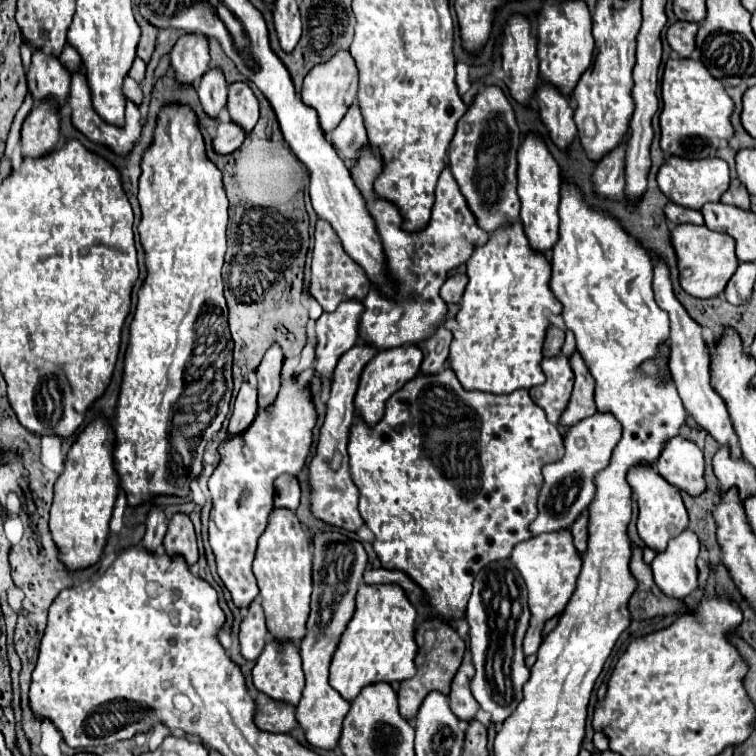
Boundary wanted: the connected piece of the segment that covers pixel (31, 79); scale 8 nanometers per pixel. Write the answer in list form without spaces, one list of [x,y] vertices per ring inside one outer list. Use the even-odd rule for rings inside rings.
[[[34,49],[28,71],[28,89],[32,91],[34,101],[42,101],[42,97],[54,97],[58,105],[66,105],[70,71],[58,57],[48,55],[42,49]]]

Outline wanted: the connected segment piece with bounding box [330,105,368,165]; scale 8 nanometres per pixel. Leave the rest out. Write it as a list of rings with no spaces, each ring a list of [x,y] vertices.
[[[352,105],[348,109],[348,113],[342,117],[340,125],[330,133],[330,141],[338,149],[342,161],[346,165],[350,165],[356,159],[358,149],[368,141],[360,105]]]

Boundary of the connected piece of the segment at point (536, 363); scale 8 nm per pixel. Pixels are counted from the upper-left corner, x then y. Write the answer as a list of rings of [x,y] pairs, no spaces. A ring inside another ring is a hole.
[[[516,221],[516,223],[502,225],[498,231],[494,231],[486,245],[474,249],[474,253],[468,259],[466,265],[468,265],[468,285],[466,285],[466,291],[464,291],[464,297],[462,297],[462,303],[460,303],[460,311],[456,315],[458,327],[452,331],[454,339],[452,339],[452,345],[450,345],[450,367],[456,371],[456,377],[460,379],[464,389],[490,391],[490,393],[510,393],[510,391],[520,389],[520,387],[522,389],[530,389],[534,385],[542,385],[542,381],[546,381],[546,377],[542,373],[542,367],[540,367],[540,363],[542,363],[542,345],[544,345],[544,339],[546,339],[546,331],[550,327],[550,317],[562,313],[562,305],[558,303],[558,299],[552,295],[552,291],[548,287],[548,281],[550,281],[550,263],[548,263],[546,255],[538,253],[538,251],[534,251],[530,247],[530,241],[524,237],[524,225],[520,221]]]

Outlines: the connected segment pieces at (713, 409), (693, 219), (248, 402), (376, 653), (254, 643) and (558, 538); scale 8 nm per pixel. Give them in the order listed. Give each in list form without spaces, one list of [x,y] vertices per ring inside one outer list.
[[[652,255],[652,263],[654,263],[652,287],[656,293],[656,301],[670,315],[670,349],[672,349],[670,351],[670,371],[672,371],[674,385],[680,393],[680,399],[682,399],[688,415],[700,427],[704,427],[718,441],[720,447],[728,447],[730,455],[734,459],[742,459],[738,437],[734,433],[726,405],[724,405],[722,397],[718,397],[718,393],[714,389],[710,389],[710,371],[708,371],[710,359],[708,359],[706,343],[702,339],[702,327],[686,313],[686,309],[682,309],[682,303],[676,299],[674,289],[672,289],[672,281],[670,281],[670,269],[668,269],[666,261],[660,255]]]
[[[674,203],[666,205],[666,217],[670,223],[682,225],[682,223],[694,223],[694,225],[704,225],[704,217],[700,211],[696,209],[688,209],[688,207],[680,207]]]
[[[244,381],[238,391],[238,397],[234,401],[234,409],[232,409],[232,417],[230,417],[230,425],[228,425],[230,435],[242,433],[254,421],[256,411],[258,411],[256,387],[252,387],[248,381]]]
[[[362,583],[356,595],[356,613],[352,617],[352,621],[348,623],[346,631],[342,633],[342,639],[338,643],[338,649],[332,657],[332,665],[330,665],[330,685],[348,701],[352,701],[362,687],[376,683],[376,681],[404,681],[414,677],[416,673],[416,653],[418,653],[418,645],[414,641],[414,629],[416,629],[416,607],[410,605],[406,593],[402,593],[402,589],[398,589],[398,585],[366,585]]]
[[[254,599],[246,611],[244,621],[240,623],[240,647],[242,647],[244,659],[256,661],[268,639],[270,639],[270,633],[264,621],[262,605],[258,599]]]
[[[562,529],[562,533],[542,533],[538,537],[518,543],[512,551],[510,561],[516,565],[516,569],[520,571],[520,575],[524,577],[524,583],[528,587],[528,605],[532,611],[532,619],[530,619],[530,627],[524,637],[522,649],[524,649],[524,655],[532,655],[538,651],[538,647],[542,643],[540,631],[542,631],[544,623],[550,617],[562,613],[566,603],[570,601],[570,597],[576,589],[576,579],[580,573],[582,557],[572,543],[570,529]]]

